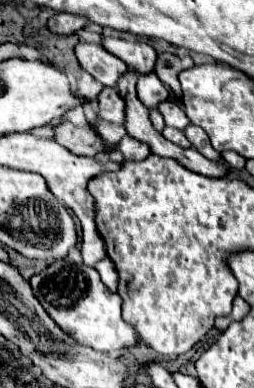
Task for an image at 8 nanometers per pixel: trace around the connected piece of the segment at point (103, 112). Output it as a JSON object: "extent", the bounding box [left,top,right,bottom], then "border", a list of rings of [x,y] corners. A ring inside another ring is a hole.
{"extent":[98,87,124,125],"border":[[[104,87],[102,93],[98,95],[98,117],[108,123],[122,125],[124,123],[124,101],[118,95],[114,87]]]}

